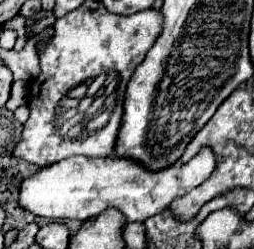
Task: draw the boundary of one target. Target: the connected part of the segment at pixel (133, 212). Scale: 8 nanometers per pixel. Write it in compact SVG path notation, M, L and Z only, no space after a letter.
M201 149L201 153L197 157L193 157L187 165L175 163L171 169L163 169L163 173L147 173L147 171L143 171L143 165L133 165L133 161L119 159L119 157L105 157L105 159L95 159L95 161L91 161L87 157L69 157L59 163L41 167L37 173L25 177L19 185L19 205L37 217L53 219L53 221L55 219L87 221L89 217L97 217L99 213L103 213L109 207L121 209L129 223L145 221L145 219L157 215L159 211L167 209L169 201L179 197L179 193L189 193L191 189L201 185L211 175L213 169L215 169L215 157L211 157L211 149Z

